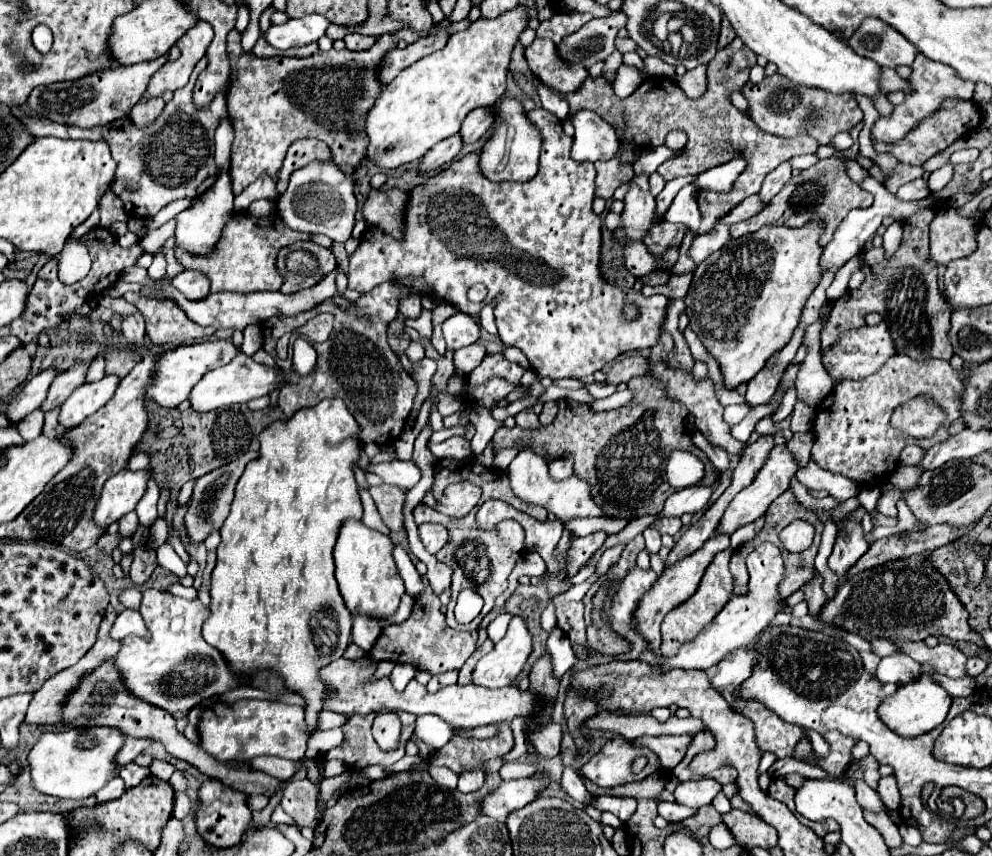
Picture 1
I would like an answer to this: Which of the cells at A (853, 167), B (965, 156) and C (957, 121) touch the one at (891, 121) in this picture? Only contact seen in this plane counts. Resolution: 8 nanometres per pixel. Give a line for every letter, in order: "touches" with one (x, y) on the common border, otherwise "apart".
A: apart
B: apart
C: touches (908, 132)

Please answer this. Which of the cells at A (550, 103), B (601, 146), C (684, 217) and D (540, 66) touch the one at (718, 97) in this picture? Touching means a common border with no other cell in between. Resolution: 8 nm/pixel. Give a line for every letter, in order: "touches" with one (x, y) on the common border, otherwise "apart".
A: touches (567, 102)
B: touches (603, 120)
C: touches (699, 211)
D: touches (579, 89)

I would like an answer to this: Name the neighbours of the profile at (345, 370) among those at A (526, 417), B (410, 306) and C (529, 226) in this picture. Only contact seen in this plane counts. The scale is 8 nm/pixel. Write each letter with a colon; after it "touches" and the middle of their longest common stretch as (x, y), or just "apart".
A: apart
B: touches (399, 301)
C: touches (378, 284)

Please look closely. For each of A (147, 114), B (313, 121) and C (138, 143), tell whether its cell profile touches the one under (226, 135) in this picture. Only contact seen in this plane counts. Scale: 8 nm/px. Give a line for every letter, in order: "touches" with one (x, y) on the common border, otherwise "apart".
A: apart
B: touches (232, 142)
C: touches (214, 140)

